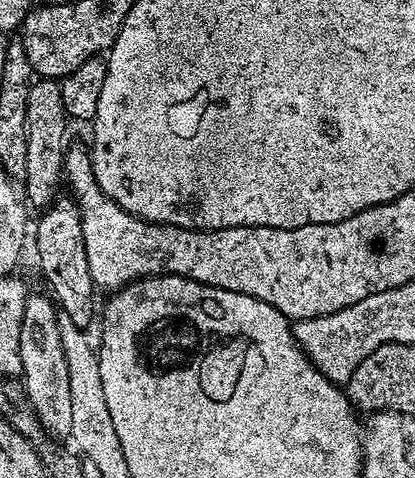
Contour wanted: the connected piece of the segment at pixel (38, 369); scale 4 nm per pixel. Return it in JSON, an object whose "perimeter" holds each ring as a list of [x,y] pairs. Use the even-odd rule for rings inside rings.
{"perimeter":[[[30,294],[27,305],[24,307],[24,319],[20,329],[20,359],[23,376],[23,386],[39,419],[45,419],[42,423],[49,423],[45,429],[50,436],[56,431],[61,431],[61,439],[72,434],[72,402],[70,378],[68,376],[66,353],[63,352],[61,335],[60,314],[56,304],[46,295]],[[53,383],[61,383],[61,407],[57,407],[57,419],[53,415],[45,415],[41,411],[41,399],[49,399],[49,391],[53,391]]]}

